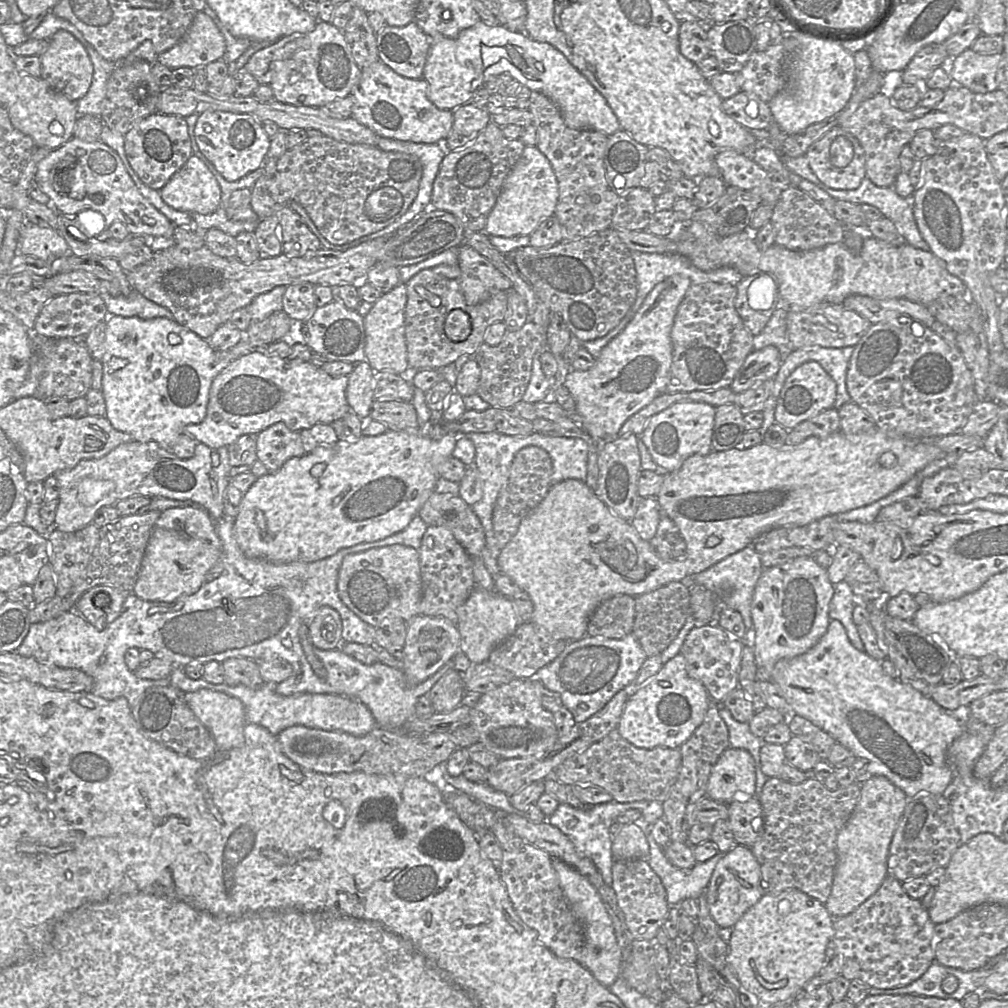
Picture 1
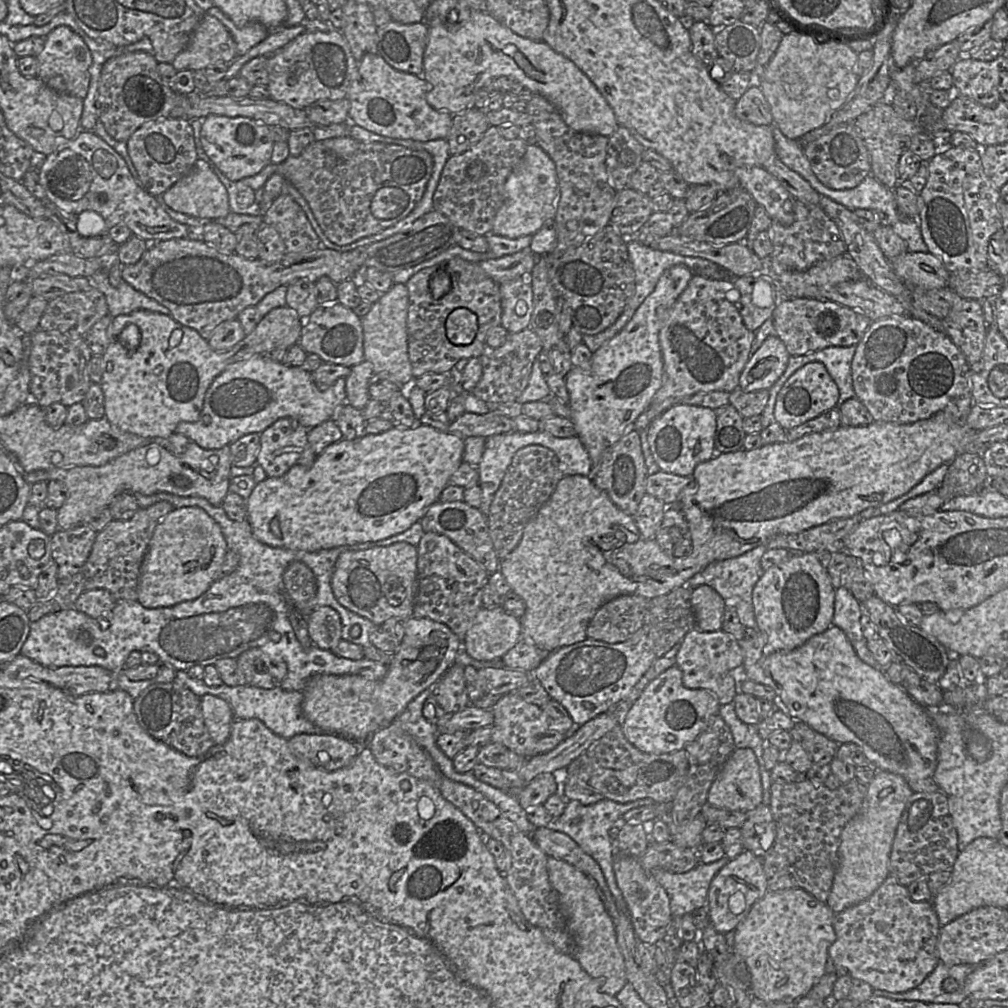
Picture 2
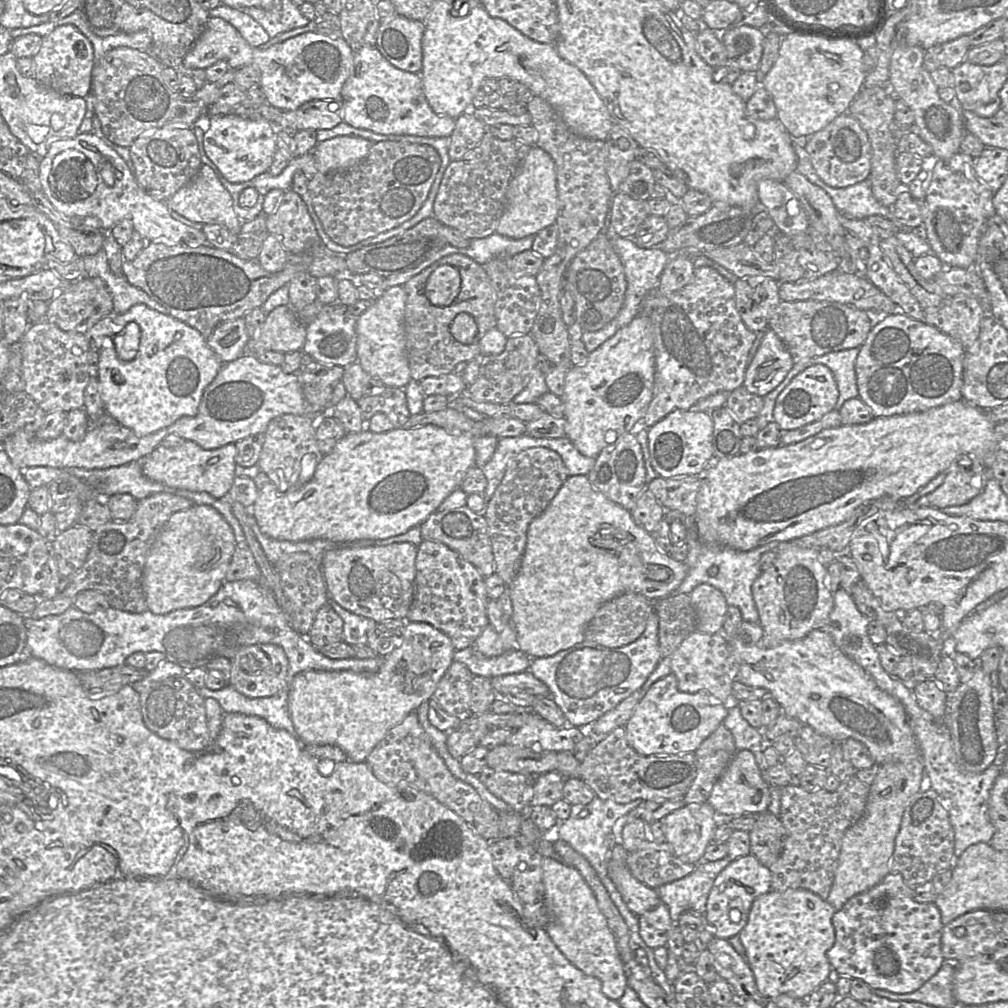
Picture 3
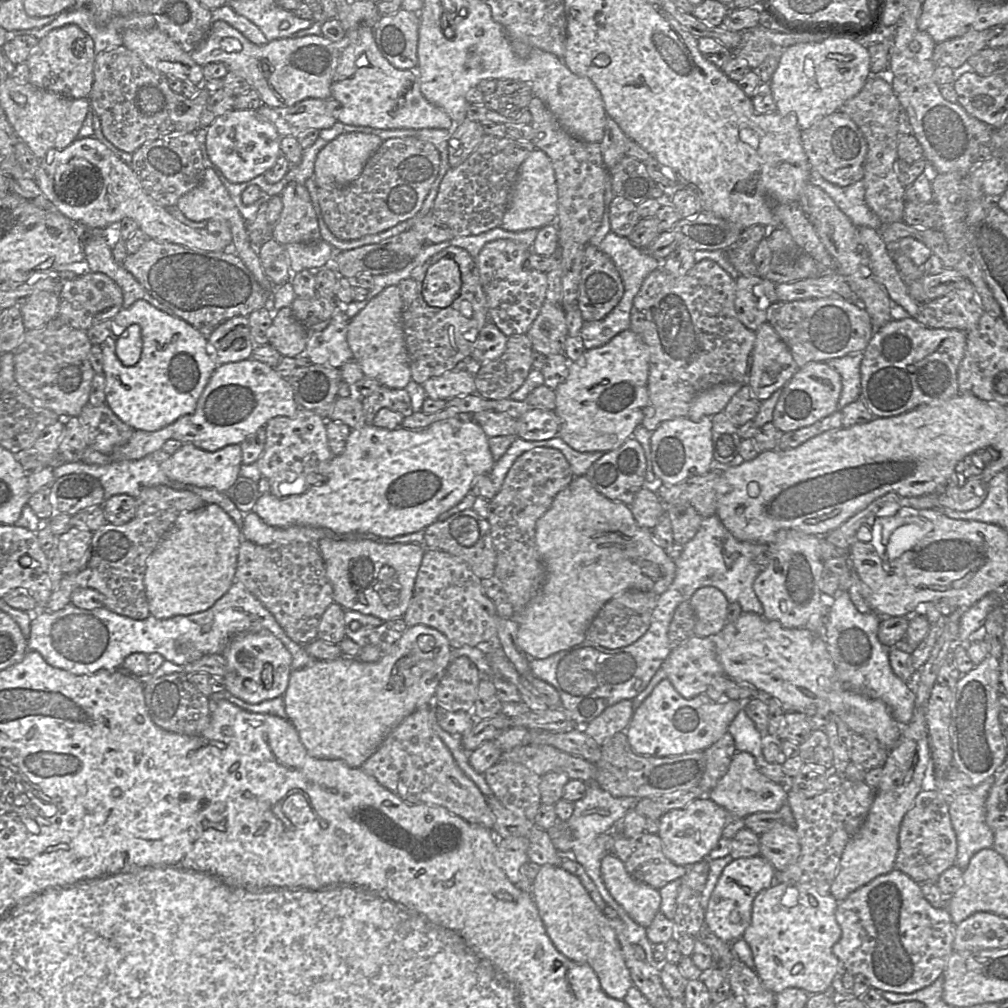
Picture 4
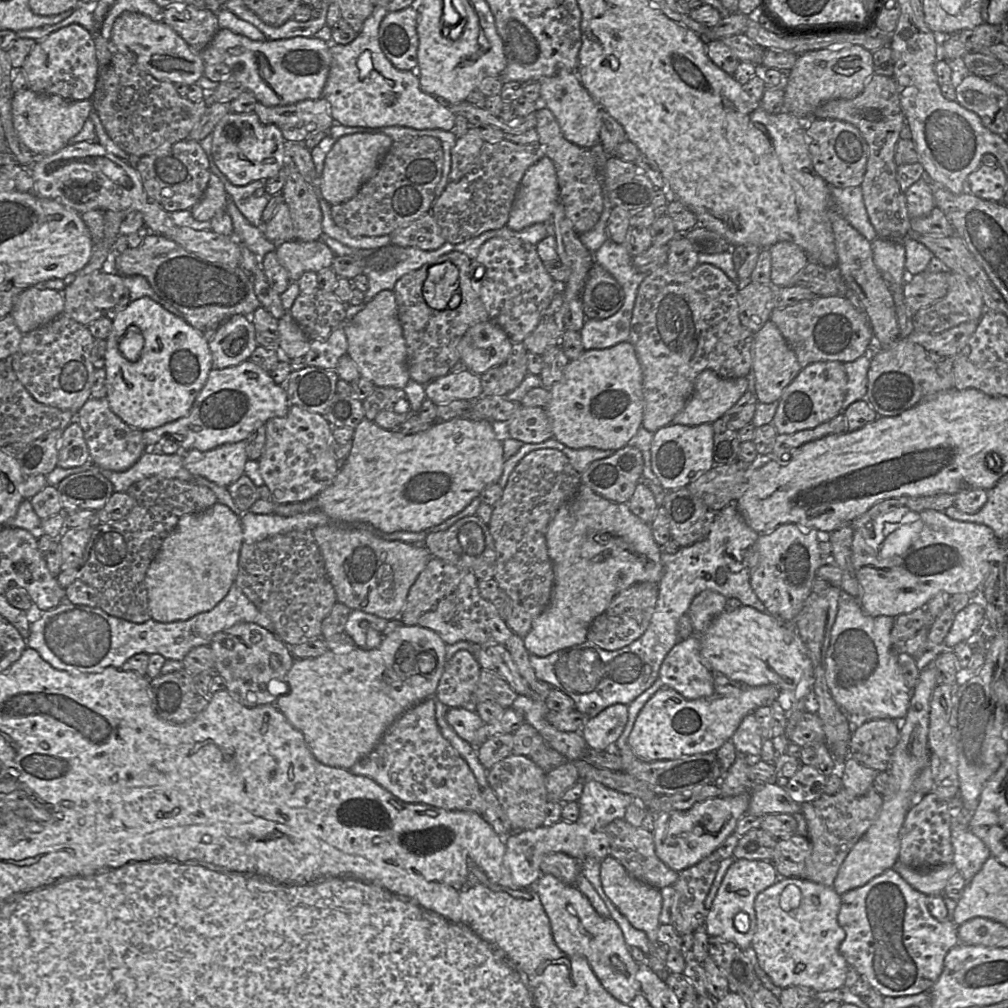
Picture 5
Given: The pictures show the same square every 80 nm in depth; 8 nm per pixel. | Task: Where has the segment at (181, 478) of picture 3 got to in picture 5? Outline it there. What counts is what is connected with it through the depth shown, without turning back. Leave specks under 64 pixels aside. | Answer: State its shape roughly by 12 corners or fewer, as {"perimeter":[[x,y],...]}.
{"perimeter":[[245,440],[183,452],[191,474],[225,488],[244,474]]}

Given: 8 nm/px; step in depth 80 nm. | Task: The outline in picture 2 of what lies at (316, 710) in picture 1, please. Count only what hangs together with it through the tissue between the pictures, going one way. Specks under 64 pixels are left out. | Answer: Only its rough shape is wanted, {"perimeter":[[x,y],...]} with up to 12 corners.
{"perimeter":[[176,670],[200,698],[230,705],[235,719],[258,719],[287,740],[323,733],[304,716],[302,691],[208,686]]}

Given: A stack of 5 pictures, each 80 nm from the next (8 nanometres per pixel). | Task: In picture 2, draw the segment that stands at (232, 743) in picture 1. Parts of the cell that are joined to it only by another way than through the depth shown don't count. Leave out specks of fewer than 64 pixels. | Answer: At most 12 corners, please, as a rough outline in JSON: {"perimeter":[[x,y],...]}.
{"perimeter":[[201,697],[204,723],[216,745],[230,736],[234,713],[224,699]]}

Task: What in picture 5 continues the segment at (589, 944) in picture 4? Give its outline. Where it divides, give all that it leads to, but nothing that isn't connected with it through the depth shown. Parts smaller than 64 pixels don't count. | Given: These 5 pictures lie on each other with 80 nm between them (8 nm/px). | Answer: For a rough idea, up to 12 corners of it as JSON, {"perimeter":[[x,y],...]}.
{"perimeter":[[542,874],[536,892],[555,943],[583,957],[629,1005],[641,992],[612,917],[574,884]]}

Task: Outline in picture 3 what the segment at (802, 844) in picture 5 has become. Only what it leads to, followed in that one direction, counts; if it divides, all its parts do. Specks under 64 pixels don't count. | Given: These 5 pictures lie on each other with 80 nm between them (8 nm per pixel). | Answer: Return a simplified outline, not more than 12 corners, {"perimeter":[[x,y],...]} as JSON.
{"perimeter":[[767,810],[748,833],[750,854],[769,868],[786,838],[783,824]]}

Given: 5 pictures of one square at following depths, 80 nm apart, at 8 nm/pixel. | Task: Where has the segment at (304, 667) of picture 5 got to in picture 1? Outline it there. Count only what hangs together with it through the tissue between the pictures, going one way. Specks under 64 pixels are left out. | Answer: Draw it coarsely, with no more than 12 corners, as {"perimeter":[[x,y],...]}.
{"perimeter":[[442,616],[406,622],[406,682],[416,686],[460,650],[457,625]]}

